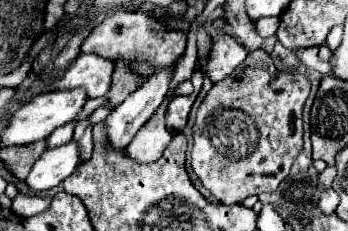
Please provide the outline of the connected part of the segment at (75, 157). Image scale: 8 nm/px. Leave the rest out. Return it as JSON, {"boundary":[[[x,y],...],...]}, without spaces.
{"boundary":[[[71,141],[63,147],[47,149],[39,161],[31,167],[25,183],[31,193],[43,193],[59,185],[79,165],[79,143]]]}

